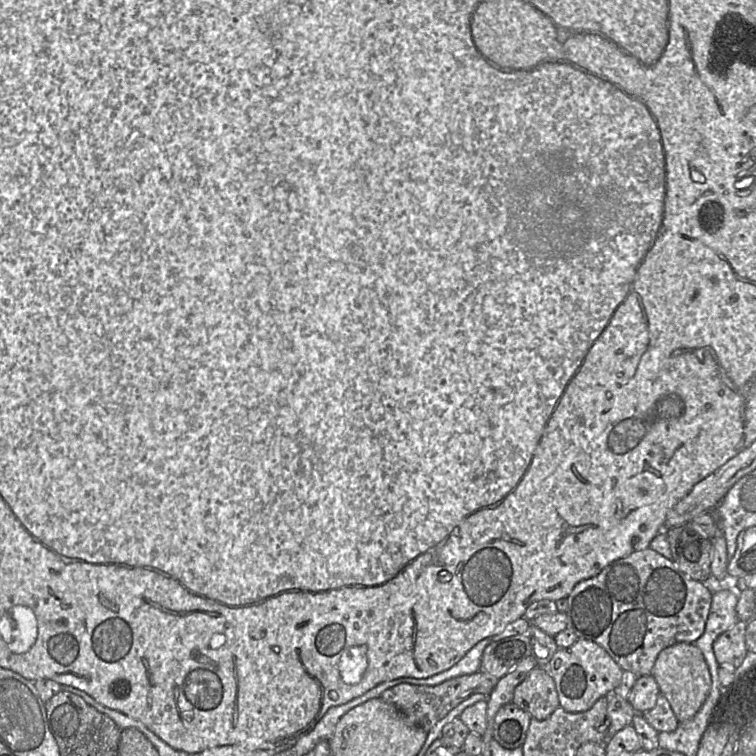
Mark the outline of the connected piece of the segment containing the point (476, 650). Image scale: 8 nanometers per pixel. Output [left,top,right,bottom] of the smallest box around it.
[398,638,493,686]

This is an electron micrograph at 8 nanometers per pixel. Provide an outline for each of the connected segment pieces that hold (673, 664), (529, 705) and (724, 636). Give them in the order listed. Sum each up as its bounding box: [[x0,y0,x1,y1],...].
[[651,643,712,723],[512,667,559,720],[713,621,748,668]]

